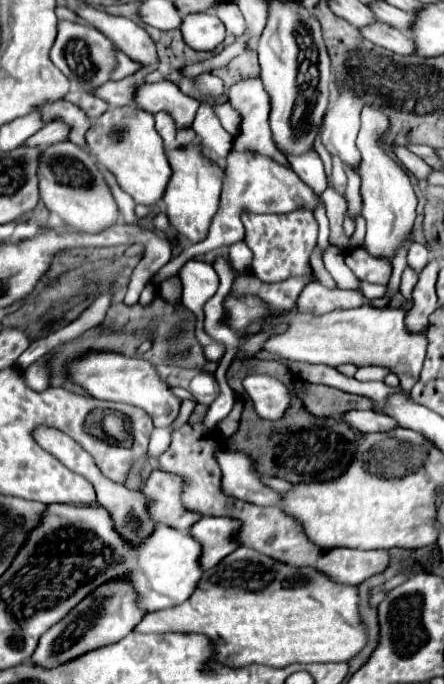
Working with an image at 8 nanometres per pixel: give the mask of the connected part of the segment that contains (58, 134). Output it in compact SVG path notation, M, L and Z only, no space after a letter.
M50 122L42 130L38 130L36 134L32 134L24 142L24 146L48 146L52 142L66 140L66 136L68 136L68 126L64 126L62 122Z

